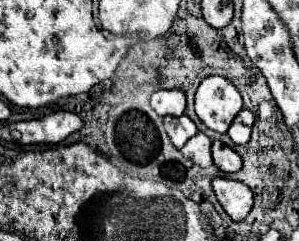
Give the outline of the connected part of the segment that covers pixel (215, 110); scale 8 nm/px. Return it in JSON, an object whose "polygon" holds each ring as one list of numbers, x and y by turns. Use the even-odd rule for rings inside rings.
{"polygon":[[212,75,200,83,194,107,196,115,208,129,226,133,232,119,242,109,242,97,226,77]]}

